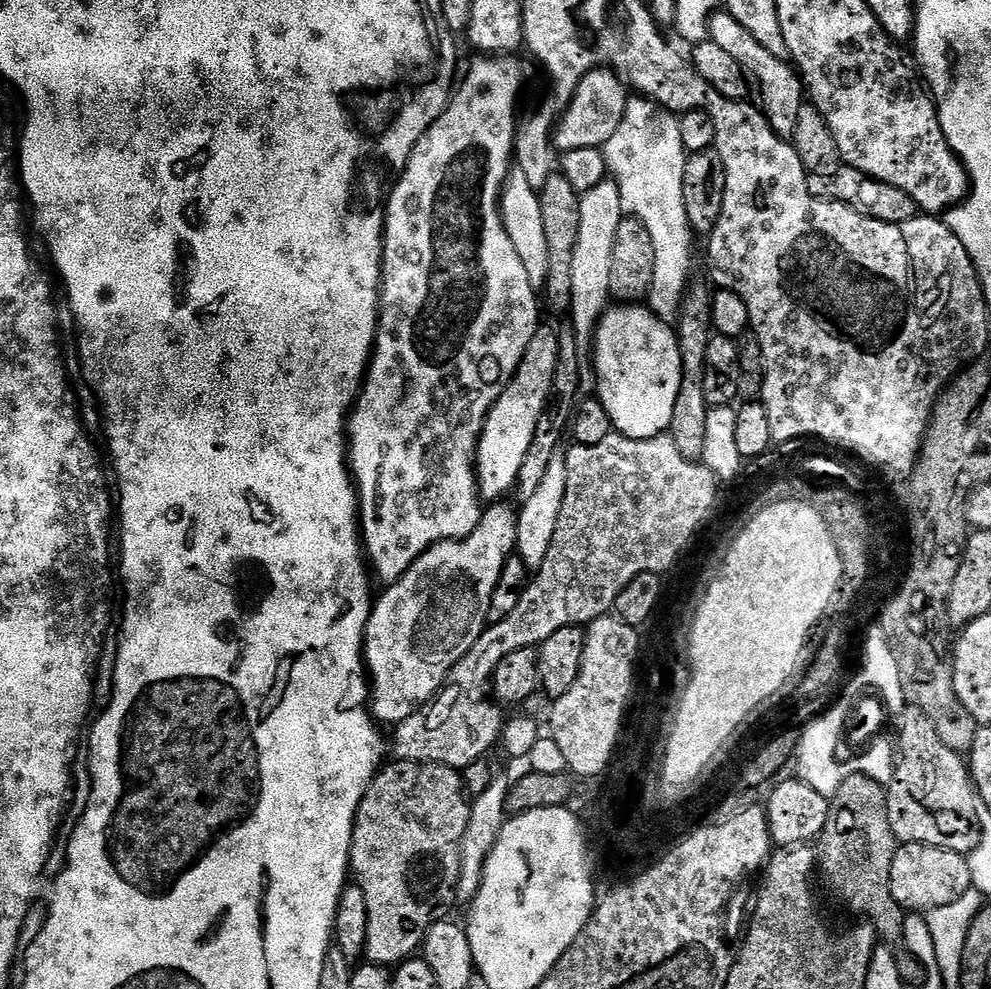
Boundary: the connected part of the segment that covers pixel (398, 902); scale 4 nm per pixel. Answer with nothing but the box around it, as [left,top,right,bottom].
[350,760,472,966]

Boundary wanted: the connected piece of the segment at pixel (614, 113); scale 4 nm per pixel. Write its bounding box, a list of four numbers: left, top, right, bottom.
[554,70,626,153]

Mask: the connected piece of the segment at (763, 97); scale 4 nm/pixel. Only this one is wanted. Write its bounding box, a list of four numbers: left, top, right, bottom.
[708,10,802,134]

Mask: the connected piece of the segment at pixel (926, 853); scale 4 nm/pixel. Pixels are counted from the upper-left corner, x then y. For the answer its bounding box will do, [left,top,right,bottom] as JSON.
[890,844,971,914]

